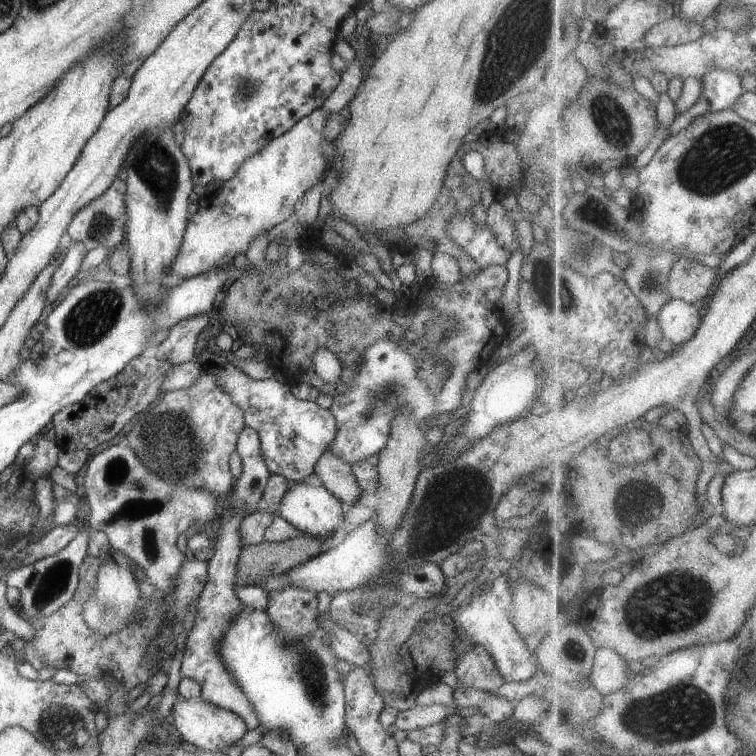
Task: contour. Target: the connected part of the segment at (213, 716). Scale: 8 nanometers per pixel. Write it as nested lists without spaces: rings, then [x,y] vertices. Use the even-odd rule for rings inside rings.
[[[200,697],[186,700],[184,698],[176,699],[170,722],[182,739],[194,744],[198,750],[204,752],[224,751],[232,744],[236,744],[248,732],[246,723],[240,716],[213,704],[208,704],[208,702],[200,700]]]

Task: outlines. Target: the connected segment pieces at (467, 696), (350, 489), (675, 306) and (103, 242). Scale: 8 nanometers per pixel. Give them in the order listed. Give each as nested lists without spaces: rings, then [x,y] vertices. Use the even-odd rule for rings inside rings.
[[[457,687],[453,690],[453,694],[454,702],[460,708],[476,707],[482,716],[489,718],[493,724],[505,723],[514,712],[514,705],[510,701],[492,692]]]
[[[330,452],[322,453],[316,462],[313,476],[324,485],[342,504],[344,513],[348,512],[363,496],[354,476],[351,464],[332,456]]]
[[[674,299],[664,306],[658,321],[666,339],[675,345],[683,345],[698,336],[704,317],[693,303]]]
[[[118,176],[102,196],[81,208],[68,225],[67,234],[69,234],[71,242],[82,242],[87,251],[98,246],[108,249],[116,248],[124,238],[124,228],[127,223],[126,189],[123,176]]]

